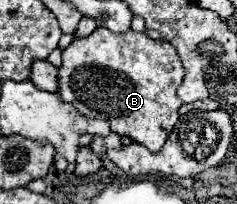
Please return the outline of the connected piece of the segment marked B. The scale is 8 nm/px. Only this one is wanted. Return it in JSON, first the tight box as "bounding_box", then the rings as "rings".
{"bounding_box":[57,26,185,152],"rings":[[[99,26],[91,36],[73,38],[73,42],[69,44],[69,48],[63,50],[63,66],[59,68],[59,92],[57,92],[57,94],[59,94],[63,100],[67,100],[69,104],[73,104],[75,110],[79,110],[83,116],[87,116],[87,118],[105,118],[105,120],[109,120],[111,130],[113,130],[115,134],[119,134],[119,136],[129,136],[133,142],[139,142],[139,144],[147,146],[151,152],[159,152],[159,150],[163,148],[165,140],[169,138],[169,134],[171,134],[175,122],[179,120],[177,110],[179,110],[179,106],[181,106],[181,100],[177,98],[177,88],[179,88],[181,80],[183,80],[183,74],[185,74],[185,70],[183,70],[183,64],[181,64],[181,60],[179,60],[179,56],[177,56],[177,50],[173,48],[173,44],[161,42],[161,40],[153,40],[153,38],[149,38],[147,34],[139,34],[139,32],[133,32],[133,30],[127,32],[127,34],[123,34],[123,36],[119,36],[119,34],[111,32],[109,28]]]}

